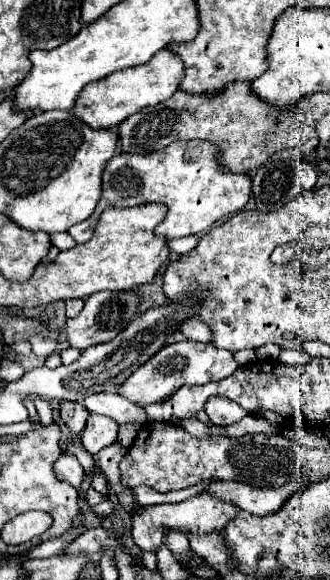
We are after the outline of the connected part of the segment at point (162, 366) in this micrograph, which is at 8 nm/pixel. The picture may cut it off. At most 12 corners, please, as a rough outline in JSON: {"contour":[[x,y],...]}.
{"contour":[[180,341],[138,367],[118,393],[146,407],[182,385],[222,381],[238,363],[212,343]]}

